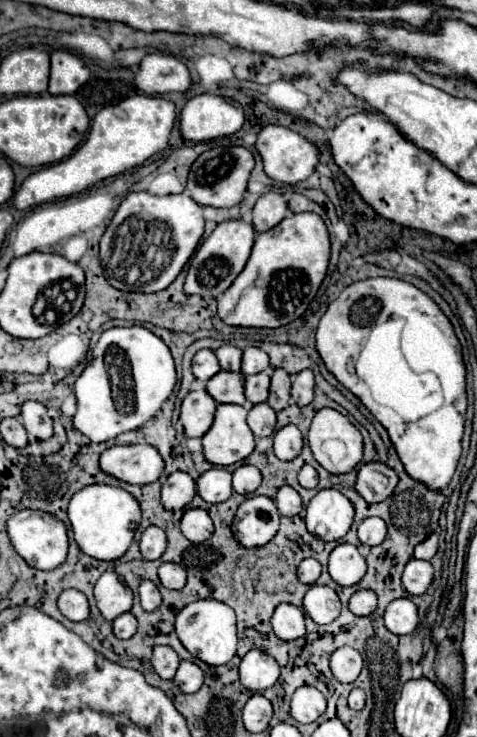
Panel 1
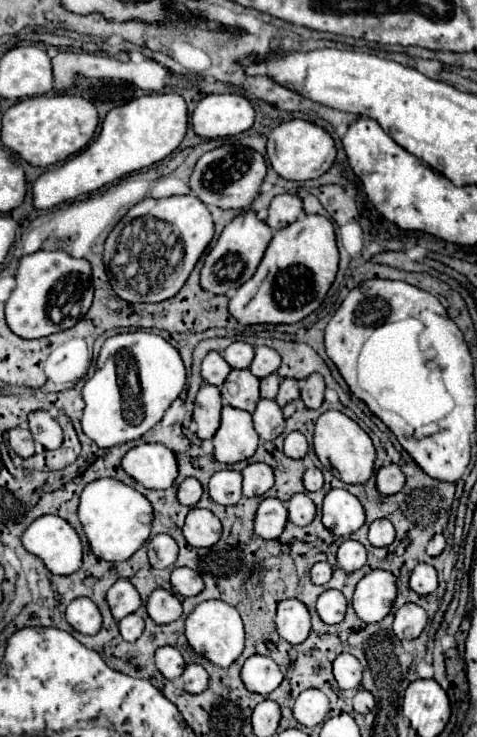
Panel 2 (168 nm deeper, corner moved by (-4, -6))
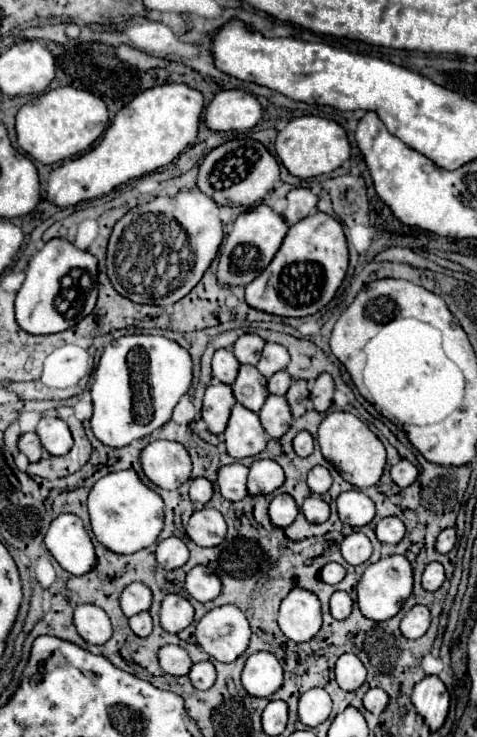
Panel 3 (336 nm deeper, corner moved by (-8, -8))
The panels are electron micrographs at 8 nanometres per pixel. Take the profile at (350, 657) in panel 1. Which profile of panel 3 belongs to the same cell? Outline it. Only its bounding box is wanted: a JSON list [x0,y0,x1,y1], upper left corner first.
[335,653,367,691]

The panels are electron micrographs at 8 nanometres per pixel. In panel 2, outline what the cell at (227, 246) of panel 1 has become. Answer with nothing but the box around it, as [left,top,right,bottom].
[201,211,273,295]

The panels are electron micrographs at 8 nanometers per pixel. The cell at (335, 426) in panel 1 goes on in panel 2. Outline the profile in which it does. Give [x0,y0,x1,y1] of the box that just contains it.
[313,409,375,483]

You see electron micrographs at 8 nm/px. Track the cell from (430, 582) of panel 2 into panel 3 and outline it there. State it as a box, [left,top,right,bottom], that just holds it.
[421,563,445,591]

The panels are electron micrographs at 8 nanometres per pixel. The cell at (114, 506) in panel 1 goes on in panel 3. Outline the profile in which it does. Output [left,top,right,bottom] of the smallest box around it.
[87,471,163,555]

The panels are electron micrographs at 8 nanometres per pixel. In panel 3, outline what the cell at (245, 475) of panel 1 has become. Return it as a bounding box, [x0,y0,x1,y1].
[247,459,283,495]

